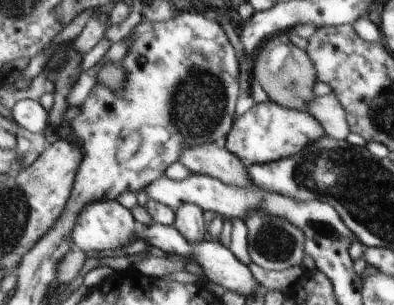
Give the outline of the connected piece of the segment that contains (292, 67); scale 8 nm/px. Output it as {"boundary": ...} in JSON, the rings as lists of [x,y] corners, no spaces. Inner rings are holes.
{"boundary":[[[288,31],[278,32],[268,38],[259,49],[252,67],[252,80],[260,83],[267,97],[274,103],[300,111],[316,96],[314,86],[317,82],[316,70],[305,51],[290,41]]]}

